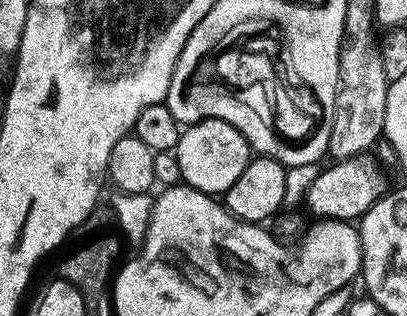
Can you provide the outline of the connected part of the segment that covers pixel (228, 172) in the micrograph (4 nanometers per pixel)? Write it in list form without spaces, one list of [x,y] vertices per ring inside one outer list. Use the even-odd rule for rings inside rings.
[[[204,120],[201,124],[186,127],[175,154],[179,158],[179,166],[183,166],[184,183],[214,198],[224,197],[231,186],[243,178],[243,170],[247,170],[249,161],[255,156],[243,133],[222,120]]]

